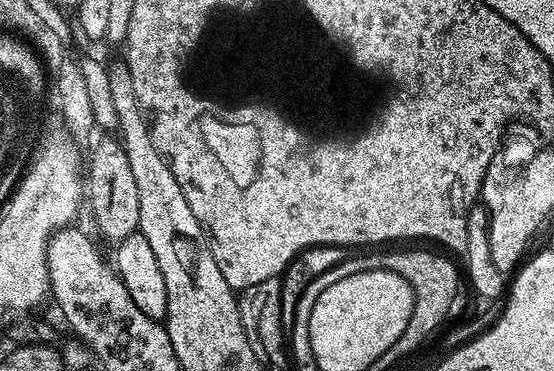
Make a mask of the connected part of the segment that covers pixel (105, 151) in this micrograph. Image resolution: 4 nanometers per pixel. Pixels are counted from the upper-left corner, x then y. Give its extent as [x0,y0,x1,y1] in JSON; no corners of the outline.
[86,135,140,243]

